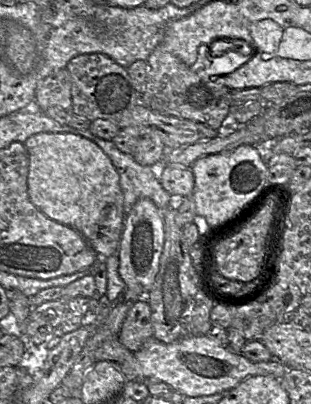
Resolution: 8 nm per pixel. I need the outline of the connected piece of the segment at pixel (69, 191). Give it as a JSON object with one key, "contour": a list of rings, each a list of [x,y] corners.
{"contour":[[[38,133],[25,142],[29,156],[28,194],[48,218],[78,231],[98,257],[118,256],[124,228],[119,174],[94,142],[70,133]]]}

